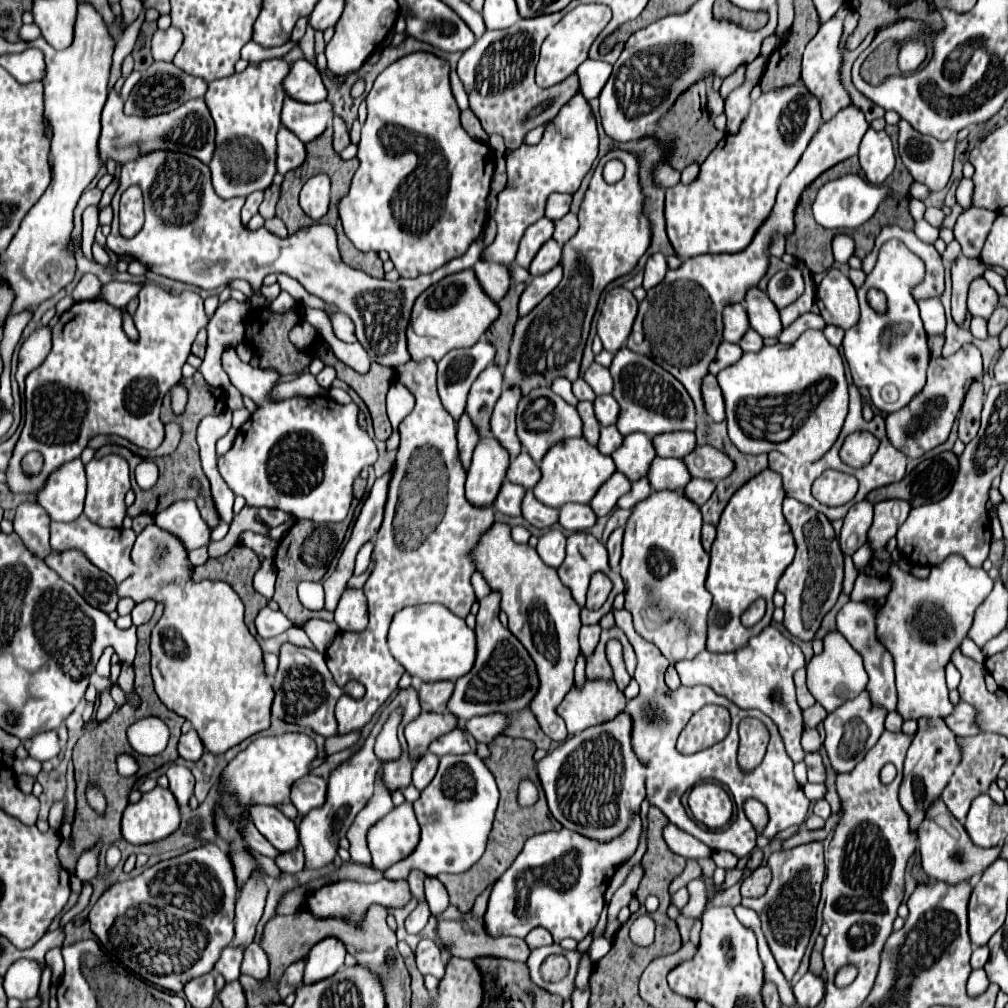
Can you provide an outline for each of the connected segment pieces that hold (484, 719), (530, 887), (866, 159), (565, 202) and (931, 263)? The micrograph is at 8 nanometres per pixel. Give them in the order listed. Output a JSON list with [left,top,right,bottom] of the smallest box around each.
[[464,714,508,744],[484,816,640,942],[858,130,894,184],[544,194,572,220],[862,226,944,300]]

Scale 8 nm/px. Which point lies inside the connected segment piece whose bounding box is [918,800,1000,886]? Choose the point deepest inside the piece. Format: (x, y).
(948, 855)

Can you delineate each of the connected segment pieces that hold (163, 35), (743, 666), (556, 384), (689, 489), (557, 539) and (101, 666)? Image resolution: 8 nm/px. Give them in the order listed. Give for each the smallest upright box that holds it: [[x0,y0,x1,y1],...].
[[152,26,182,62],[676,626,806,762],[552,378,578,404],[684,478,716,506],[536,528,566,568],[96,648,114,680]]

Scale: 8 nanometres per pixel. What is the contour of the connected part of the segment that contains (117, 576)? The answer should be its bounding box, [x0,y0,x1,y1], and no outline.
[50,514,136,584]

